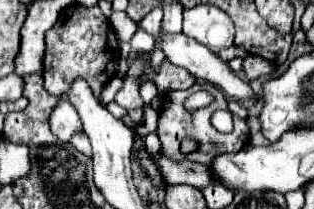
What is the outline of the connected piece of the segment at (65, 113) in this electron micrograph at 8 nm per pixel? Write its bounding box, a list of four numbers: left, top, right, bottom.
[51,103,83,141]

